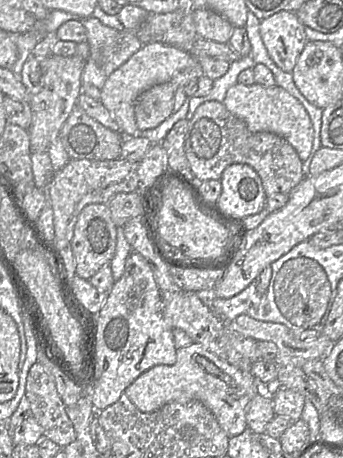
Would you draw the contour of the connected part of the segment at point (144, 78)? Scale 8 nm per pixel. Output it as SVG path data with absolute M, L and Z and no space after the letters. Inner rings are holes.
M163 43L145 44L107 78L100 89L100 101L111 113L125 137L139 135L135 119L135 104L139 96L151 87L167 83L179 71L194 65L197 59L189 52Z

